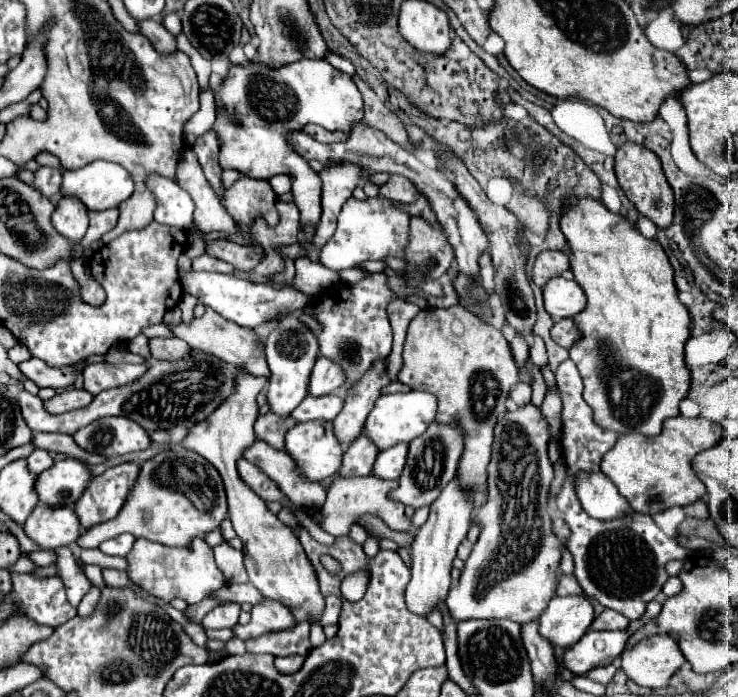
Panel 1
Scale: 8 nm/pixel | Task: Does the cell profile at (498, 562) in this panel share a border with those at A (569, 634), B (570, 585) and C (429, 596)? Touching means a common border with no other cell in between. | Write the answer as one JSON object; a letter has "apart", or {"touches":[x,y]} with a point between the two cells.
{"A":{"touches":[545,607]},"B":{"touches":[556,583]},"C":{"touches":[448,592]}}

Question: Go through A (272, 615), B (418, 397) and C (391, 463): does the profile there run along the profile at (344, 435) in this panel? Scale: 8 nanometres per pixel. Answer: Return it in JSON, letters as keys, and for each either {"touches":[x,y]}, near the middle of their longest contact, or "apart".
{"A":"apart","B":{"touches":[370,412]},"C":"apart"}

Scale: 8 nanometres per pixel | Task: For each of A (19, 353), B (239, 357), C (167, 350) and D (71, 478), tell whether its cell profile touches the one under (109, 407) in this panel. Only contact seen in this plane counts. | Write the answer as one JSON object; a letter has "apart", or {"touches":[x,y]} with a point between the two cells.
{"A":"apart","B":{"touches":[215,356]},"C":{"touches":[174,360]},"D":"apart"}

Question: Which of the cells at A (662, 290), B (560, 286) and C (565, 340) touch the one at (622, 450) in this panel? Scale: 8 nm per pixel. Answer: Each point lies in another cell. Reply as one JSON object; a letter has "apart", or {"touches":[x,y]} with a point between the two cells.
{"A":{"touches":[650,435]},"B":"apart","C":"apart"}

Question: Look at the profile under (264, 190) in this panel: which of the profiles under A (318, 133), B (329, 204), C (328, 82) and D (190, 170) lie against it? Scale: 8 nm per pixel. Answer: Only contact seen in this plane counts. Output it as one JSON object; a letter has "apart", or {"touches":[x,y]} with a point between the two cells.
{"A":"apart","B":"apart","C":{"touches":[256,178]},"D":{"touches":[226,210]}}

